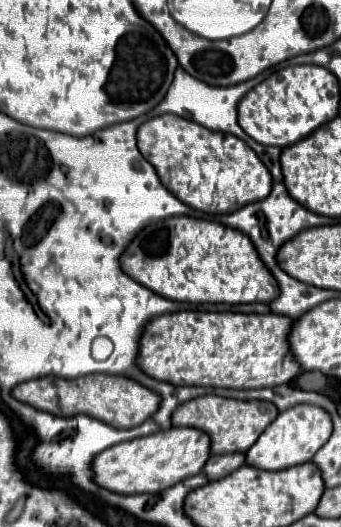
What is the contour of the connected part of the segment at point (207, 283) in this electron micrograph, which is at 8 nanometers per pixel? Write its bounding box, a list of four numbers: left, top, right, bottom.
[120,217,280,303]

